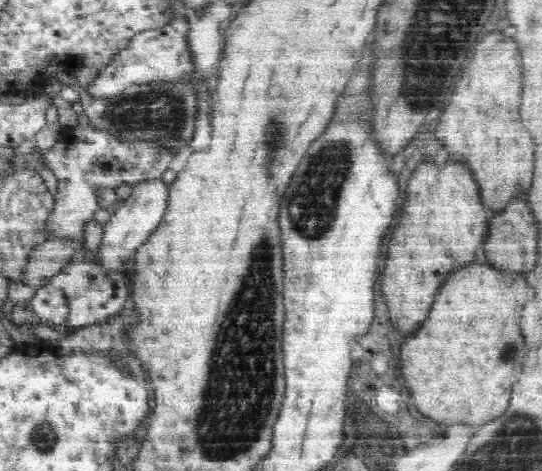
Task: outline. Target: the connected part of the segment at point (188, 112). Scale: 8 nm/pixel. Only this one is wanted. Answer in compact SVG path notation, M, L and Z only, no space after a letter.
M151 82L129 86L122 94L111 99L94 98L88 90L82 87L79 90L80 103L89 116L89 125L103 129L115 138L149 143L152 146L169 149L175 153L183 142L190 142L195 130L195 86L186 82Z

